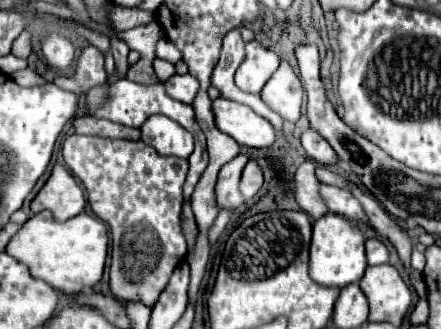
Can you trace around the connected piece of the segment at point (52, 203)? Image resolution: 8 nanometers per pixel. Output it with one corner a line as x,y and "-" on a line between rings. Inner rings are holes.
55,165
51,177
43,185
43,189
31,201
31,211
39,213
43,209
51,211
55,221
67,221
79,215
85,207
85,195
77,179
63,167

